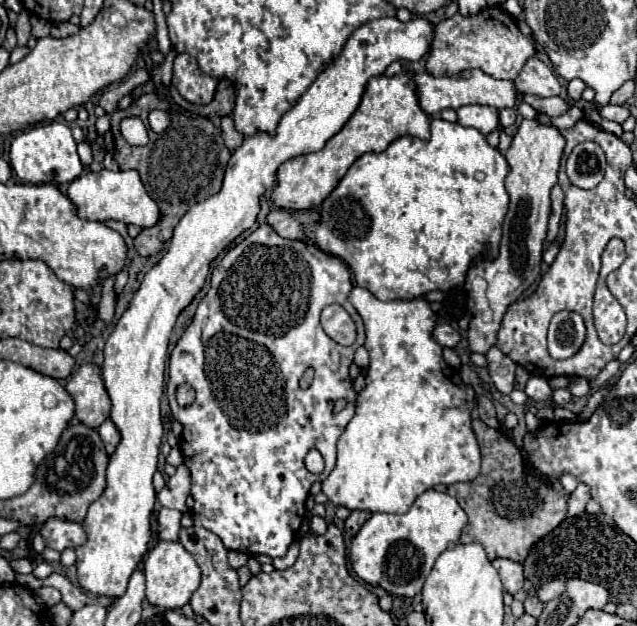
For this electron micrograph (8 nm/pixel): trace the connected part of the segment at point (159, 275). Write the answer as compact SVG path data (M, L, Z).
M416 16L410 20L410 24L402 24L398 18L378 18L372 22L366 22L360 26L346 42L342 54L334 60L332 66L328 66L316 80L314 84L306 90L306 94L292 106L290 112L286 112L278 124L276 136L268 134L254 134L248 136L242 146L232 154L226 174L224 174L224 184L222 190L208 200L192 206L178 226L174 228L174 236L170 240L170 248L164 254L164 258L148 270L144 276L138 292L134 294L130 308L122 314L118 320L114 332L106 340L104 346L104 364L102 364L102 382L104 388L110 396L110 420L116 424L120 432L120 444L116 450L110 454L108 468L106 468L106 488L102 496L90 504L88 514L82 522L82 528L86 532L86 542L76 548L76 570L78 570L78 582L86 592L92 592L96 596L108 596L114 602L126 592L128 578L136 570L138 562L148 550L148 542L152 538L152 528L150 528L150 516L154 510L156 502L156 492L152 488L152 476L156 472L158 464L158 454L160 454L160 440L162 440L162 416L160 416L160 396L162 396L162 384L164 384L164 368L166 368L166 356L168 356L168 340L170 332L176 324L178 314L192 302L192 298L198 294L198 290L204 286L204 280L210 272L212 260L244 230L252 228L256 222L256 216L260 212L260 196L268 190L274 188L276 184L276 170L282 162L310 154L316 150L322 150L328 138L332 138L340 128L348 122L348 118L354 114L358 108L362 94L366 90L366 84L370 78L380 76L392 62L396 60L408 60L416 62L420 60L432 46L434 40L434 24L428 22L422 16Z

